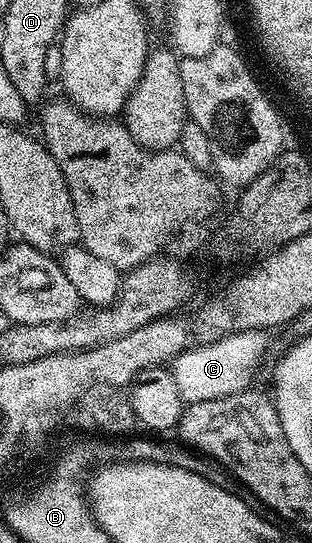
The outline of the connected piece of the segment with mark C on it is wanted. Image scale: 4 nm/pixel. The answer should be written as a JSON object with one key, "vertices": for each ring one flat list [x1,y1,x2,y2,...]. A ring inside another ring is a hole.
{"vertices":[[237,331,219,339,205,342,205,345,190,346,179,354,171,364,171,370,179,386,182,402,186,404,219,400,248,390,252,379,265,357,267,343,264,336,255,331]]}

